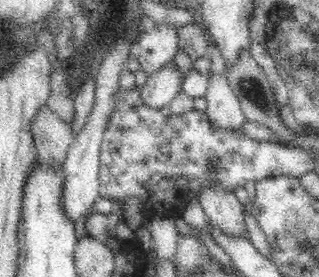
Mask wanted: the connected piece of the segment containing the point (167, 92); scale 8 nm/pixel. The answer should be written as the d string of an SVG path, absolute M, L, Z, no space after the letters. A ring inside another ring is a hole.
M173 60L167 67L161 67L155 75L148 77L146 84L141 87L142 97L150 109L168 108L169 102L182 92L184 76Z

